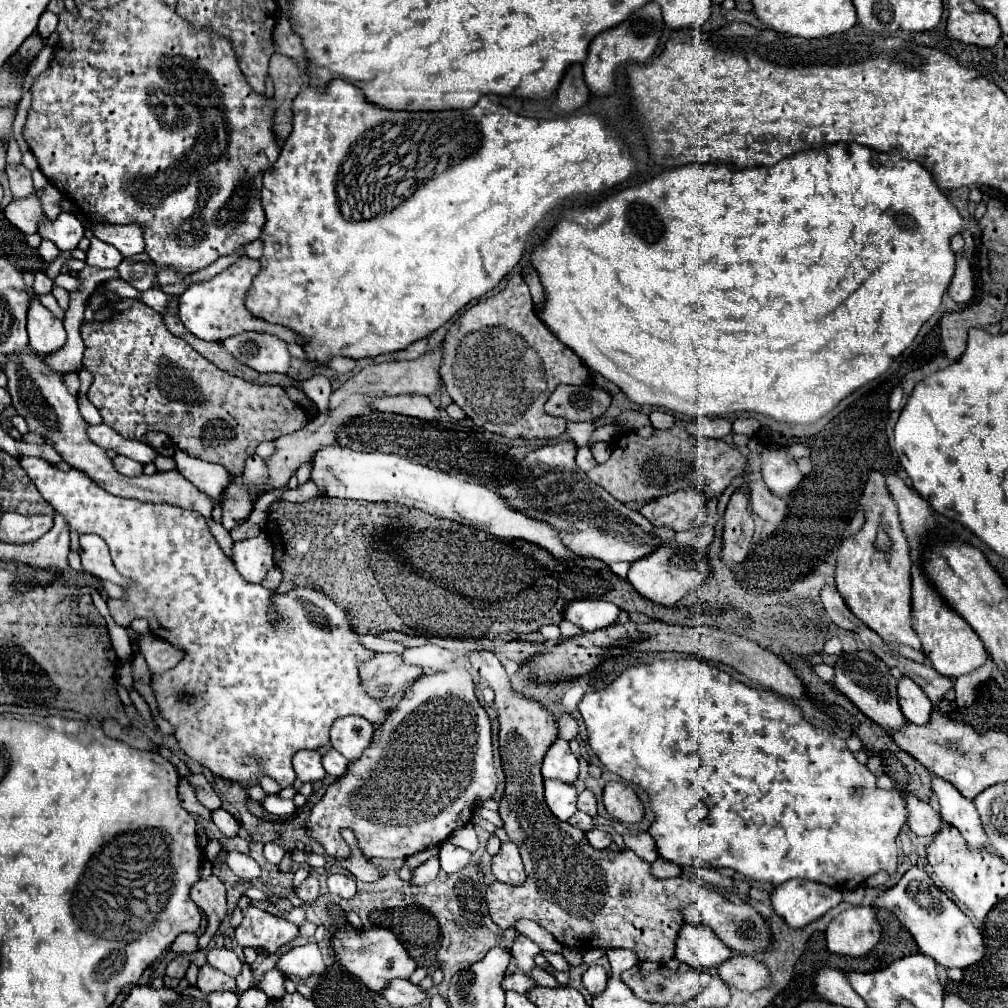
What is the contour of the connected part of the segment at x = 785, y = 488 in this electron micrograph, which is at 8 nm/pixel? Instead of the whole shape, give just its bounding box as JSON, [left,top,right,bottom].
[761,446,803,498]

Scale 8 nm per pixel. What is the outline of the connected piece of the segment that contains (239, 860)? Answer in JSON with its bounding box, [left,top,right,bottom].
[227,852,263,882]

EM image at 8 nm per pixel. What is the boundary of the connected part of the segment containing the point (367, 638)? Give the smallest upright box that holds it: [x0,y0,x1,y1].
[363,634,407,652]

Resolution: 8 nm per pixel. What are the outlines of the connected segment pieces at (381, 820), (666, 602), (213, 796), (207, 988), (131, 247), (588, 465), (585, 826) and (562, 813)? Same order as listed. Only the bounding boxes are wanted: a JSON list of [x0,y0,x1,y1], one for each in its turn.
[[307,670,497,860],[627,524,713,606],[187,774,221,810],[197,964,237,992],[89,224,145,256],[577,446,597,470],[569,812,595,832],[545,780,577,822]]

